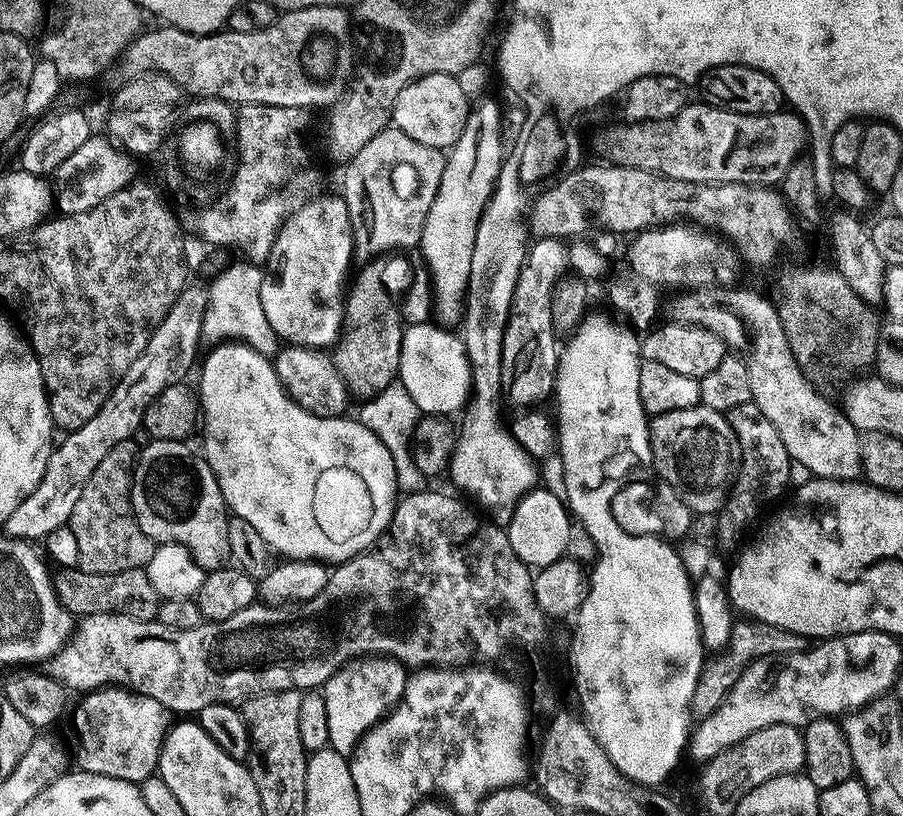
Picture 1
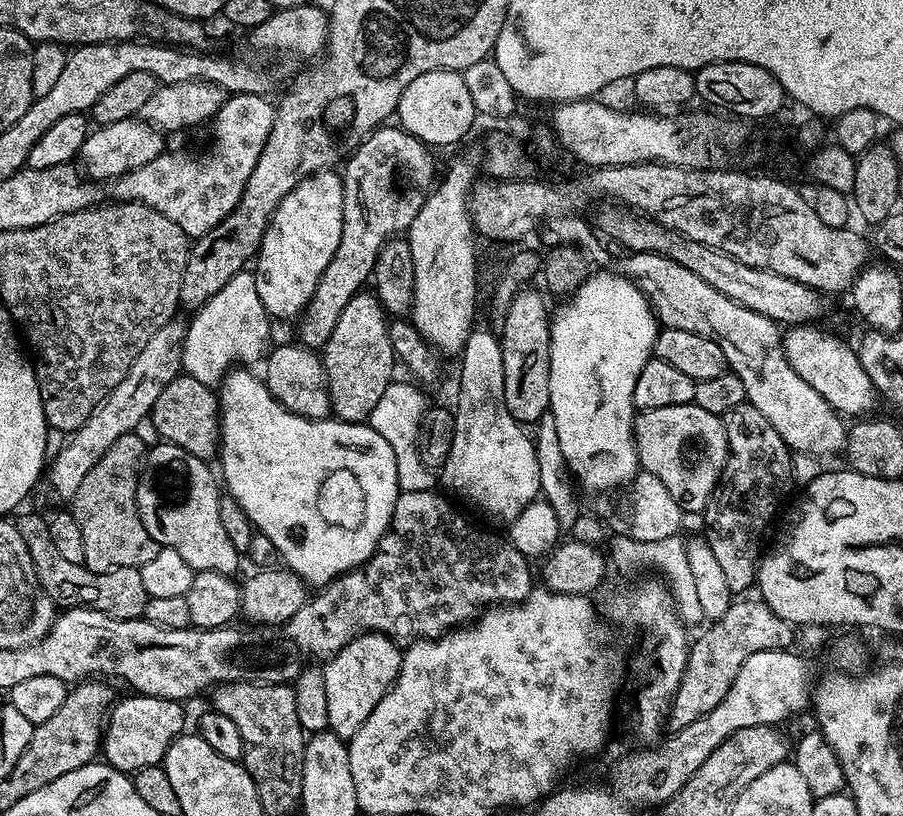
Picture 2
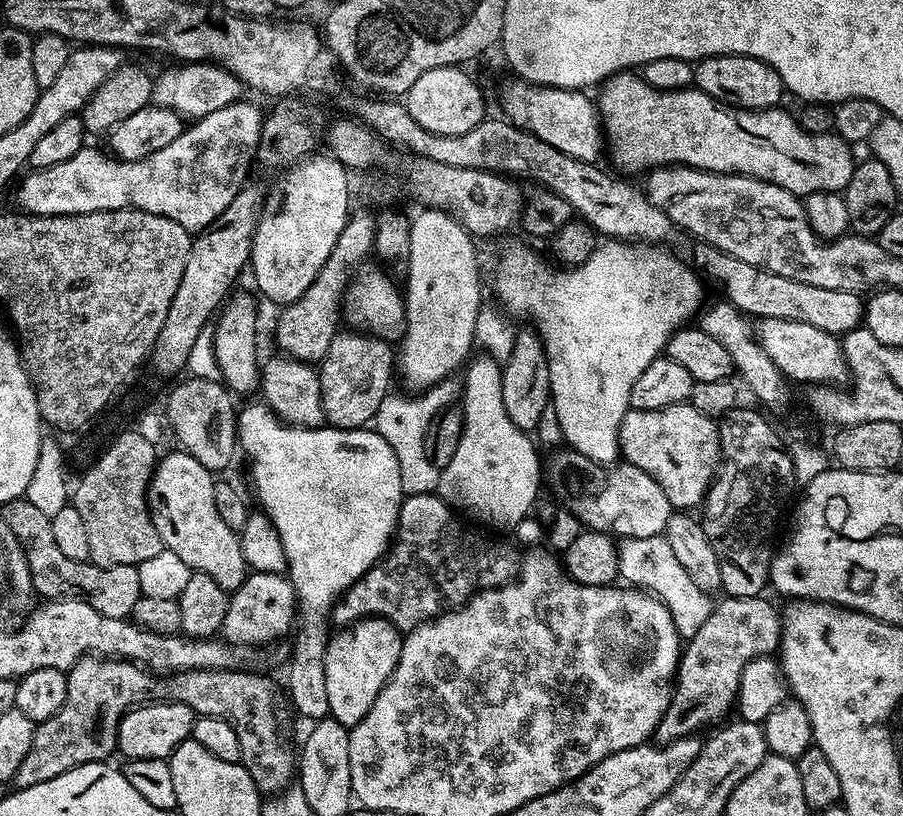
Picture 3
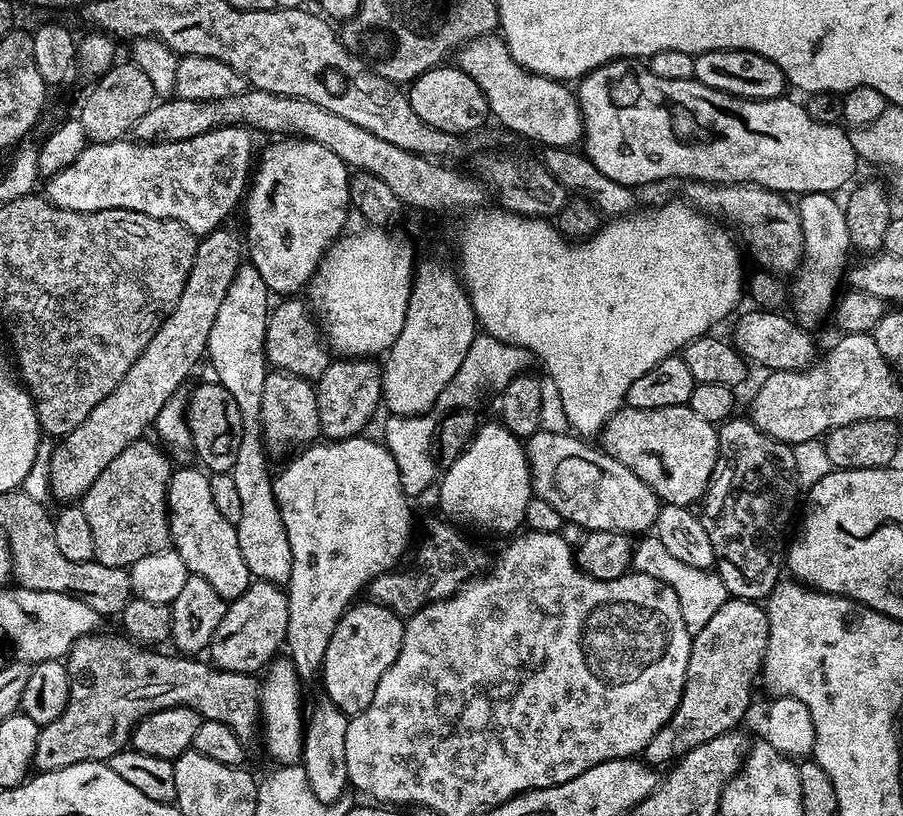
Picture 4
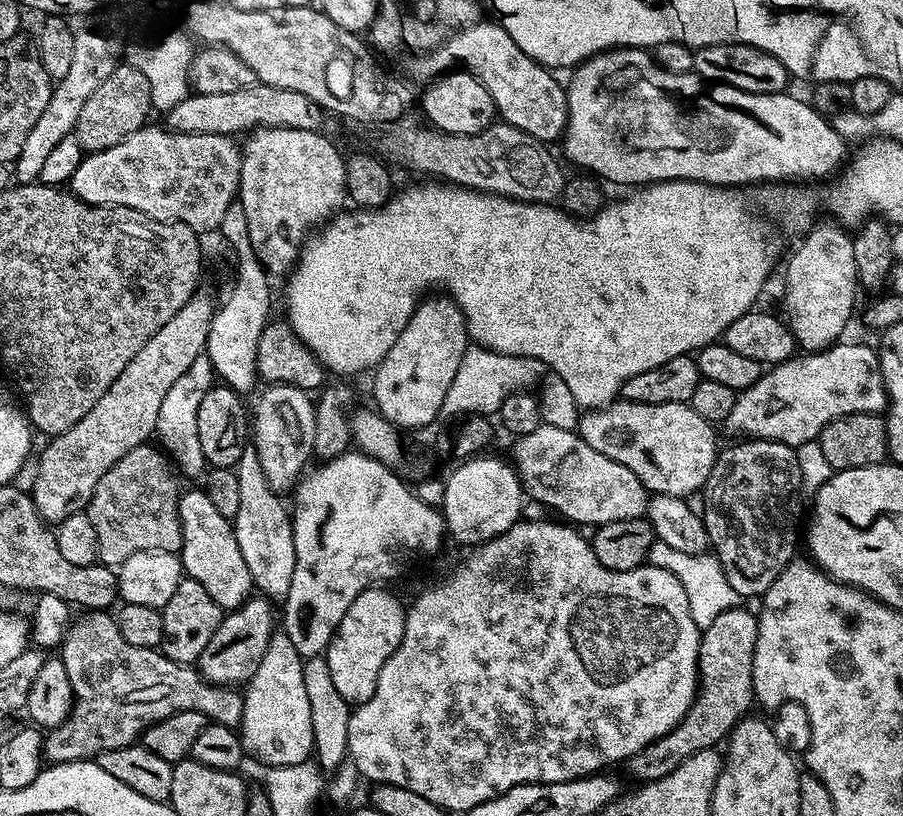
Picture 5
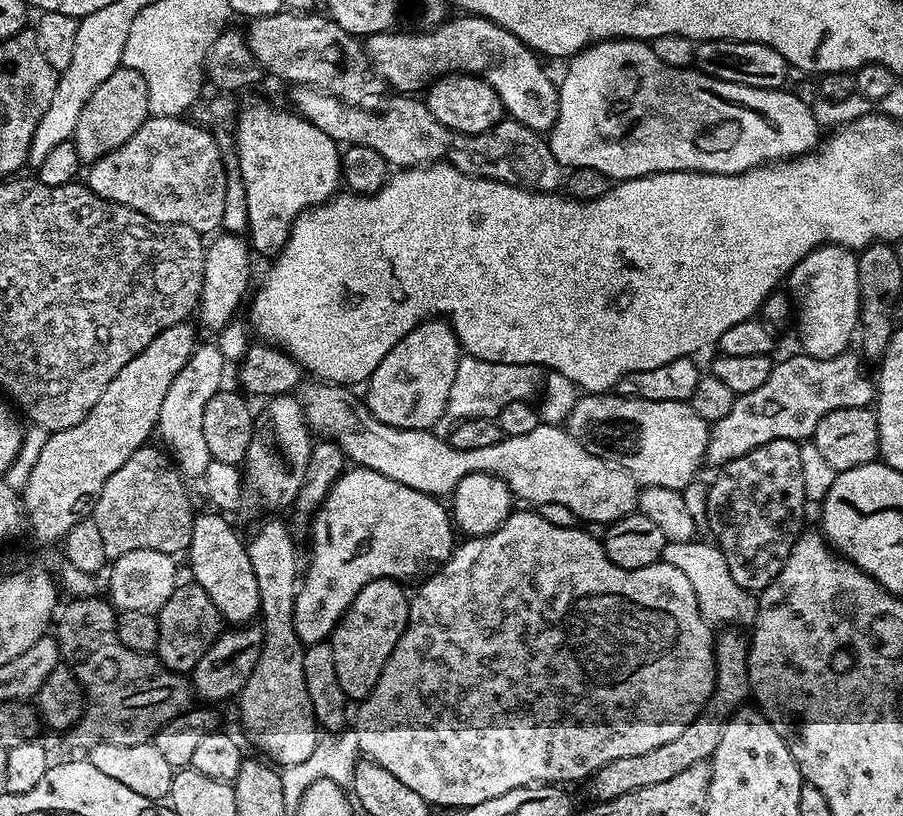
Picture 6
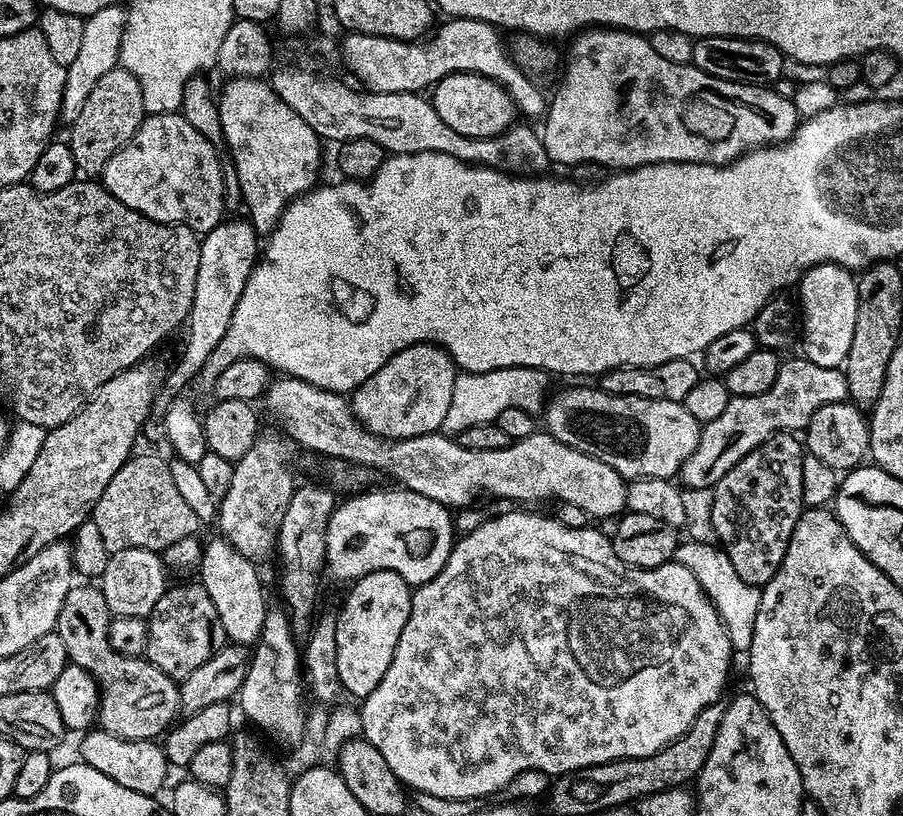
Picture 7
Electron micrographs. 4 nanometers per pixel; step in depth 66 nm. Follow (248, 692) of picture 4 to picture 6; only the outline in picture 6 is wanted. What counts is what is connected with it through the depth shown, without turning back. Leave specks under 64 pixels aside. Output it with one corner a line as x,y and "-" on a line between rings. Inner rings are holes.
103,595
72,598
67,602
69,604
65,606
64,613
62,608
55,621
54,635
60,643
63,663
76,675
84,698
84,711
80,714
80,723
75,724
66,733
69,746
87,750
99,744
138,746
149,743
162,725
188,711
188,699
193,699
194,696
189,681
181,673
171,672
155,655
135,652
124,644
118,631
117,609
113,608

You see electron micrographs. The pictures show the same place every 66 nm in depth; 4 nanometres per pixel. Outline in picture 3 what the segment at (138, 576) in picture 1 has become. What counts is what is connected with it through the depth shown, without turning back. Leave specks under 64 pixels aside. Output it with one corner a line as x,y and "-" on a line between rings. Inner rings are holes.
26,499
11,500
9,504
3,505
2,519
6,522
6,526
10,526
12,533
18,537
20,545
26,552
26,562
30,566
32,586
37,597
44,596
40,598
45,601
81,600
90,606
94,606
94,610
98,610
98,614
106,614
106,618
126,620
131,617
134,606
137,605
140,597
140,583
138,582
136,565
118,565
104,569
96,568
89,562
71,561
58,550
58,545
54,542
53,531
51,530
52,517
42,514
42,510
37,510
35,506
30,506
30,502

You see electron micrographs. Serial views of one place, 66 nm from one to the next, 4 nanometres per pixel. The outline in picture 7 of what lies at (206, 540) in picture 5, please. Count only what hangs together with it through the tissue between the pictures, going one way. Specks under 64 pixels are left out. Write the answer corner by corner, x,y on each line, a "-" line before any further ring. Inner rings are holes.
215,539
203,545
198,571
199,583
203,584
206,594
210,594
214,610
218,610
225,637
234,644
255,645
262,634
263,619
270,607
269,601
264,601
264,588
256,573
257,565
238,554
238,550
234,550
228,540

